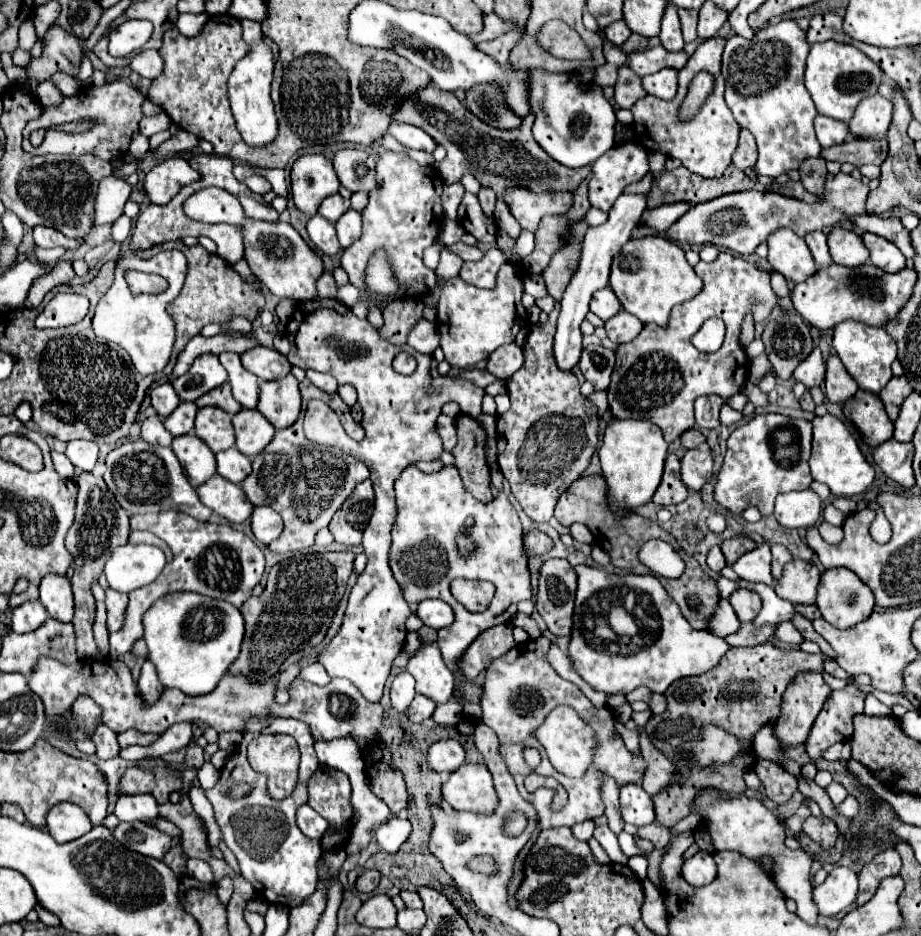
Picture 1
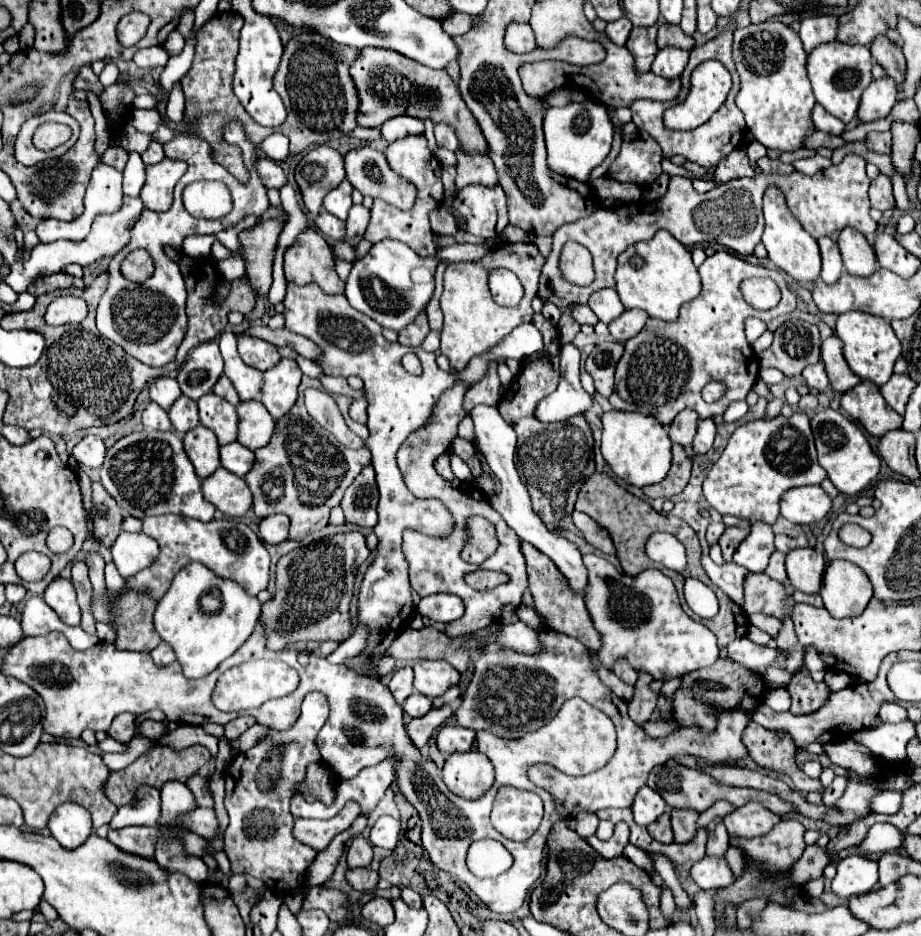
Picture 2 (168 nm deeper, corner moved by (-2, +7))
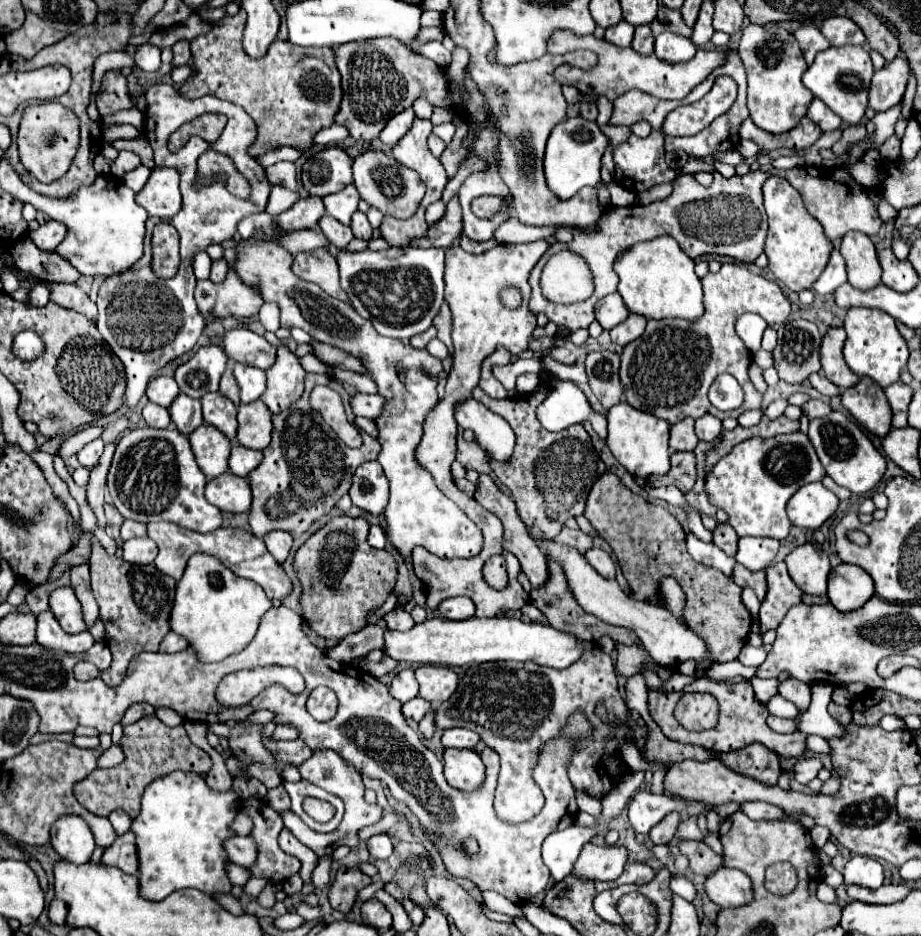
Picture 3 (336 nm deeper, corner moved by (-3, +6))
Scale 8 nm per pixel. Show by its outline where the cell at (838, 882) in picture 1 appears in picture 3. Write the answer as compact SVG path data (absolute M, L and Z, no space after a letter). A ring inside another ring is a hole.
M855 856L847 862L843 876L845 876L845 884L859 884L875 890L883 884L883 866L873 858Z

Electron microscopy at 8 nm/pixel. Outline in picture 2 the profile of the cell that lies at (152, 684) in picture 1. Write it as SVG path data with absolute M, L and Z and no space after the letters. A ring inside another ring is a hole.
M160 643L150 655L152 655L152 659L154 659L154 663L156 663L158 667L166 667L166 665L170 665L170 663L176 661L174 651L172 651L170 645L166 645L166 643Z

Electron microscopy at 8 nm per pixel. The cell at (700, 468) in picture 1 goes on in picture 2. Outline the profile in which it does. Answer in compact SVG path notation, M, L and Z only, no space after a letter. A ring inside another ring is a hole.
M702 419L698 423L698 433L694 437L694 455L706 455L712 449L712 441L716 435L716 425L712 419Z

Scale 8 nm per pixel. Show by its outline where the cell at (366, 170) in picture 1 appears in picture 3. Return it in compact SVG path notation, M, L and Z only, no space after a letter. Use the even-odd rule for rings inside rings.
M367 150L353 160L353 184L369 206L393 218L411 218L425 194L425 186L415 170L401 166L393 156L379 150Z

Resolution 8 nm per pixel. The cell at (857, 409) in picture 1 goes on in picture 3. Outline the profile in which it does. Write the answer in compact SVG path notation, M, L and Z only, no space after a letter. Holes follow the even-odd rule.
M861 378L855 386L843 390L843 406L871 434L883 438L891 430L891 406L883 390L871 378Z

